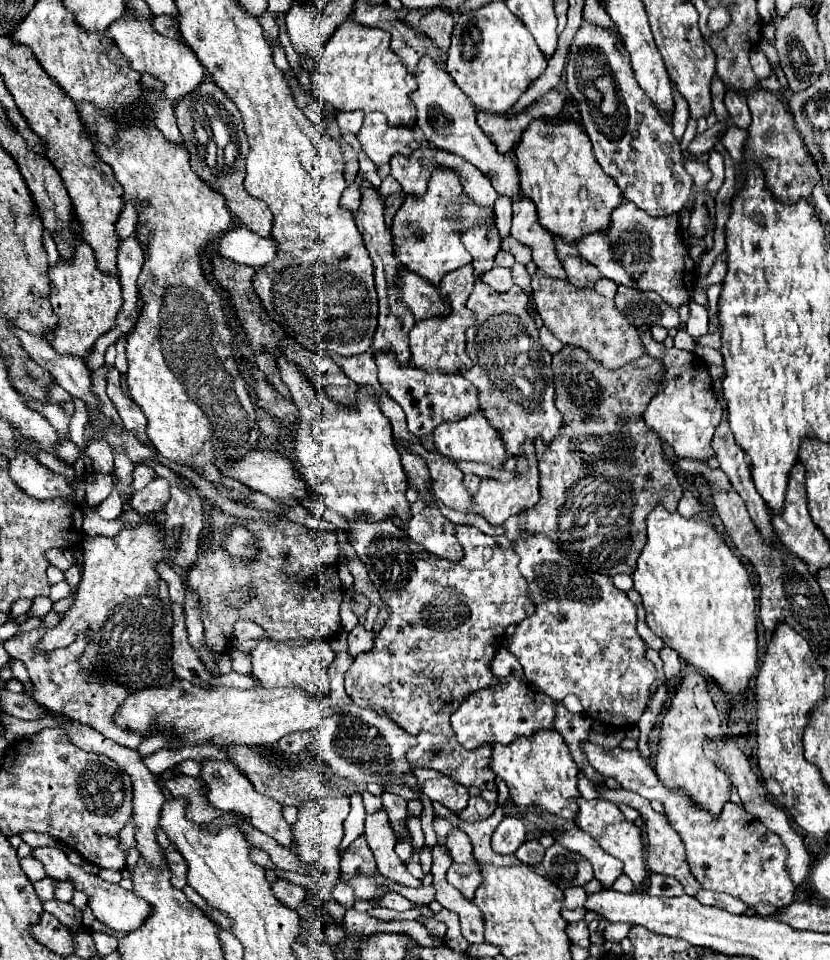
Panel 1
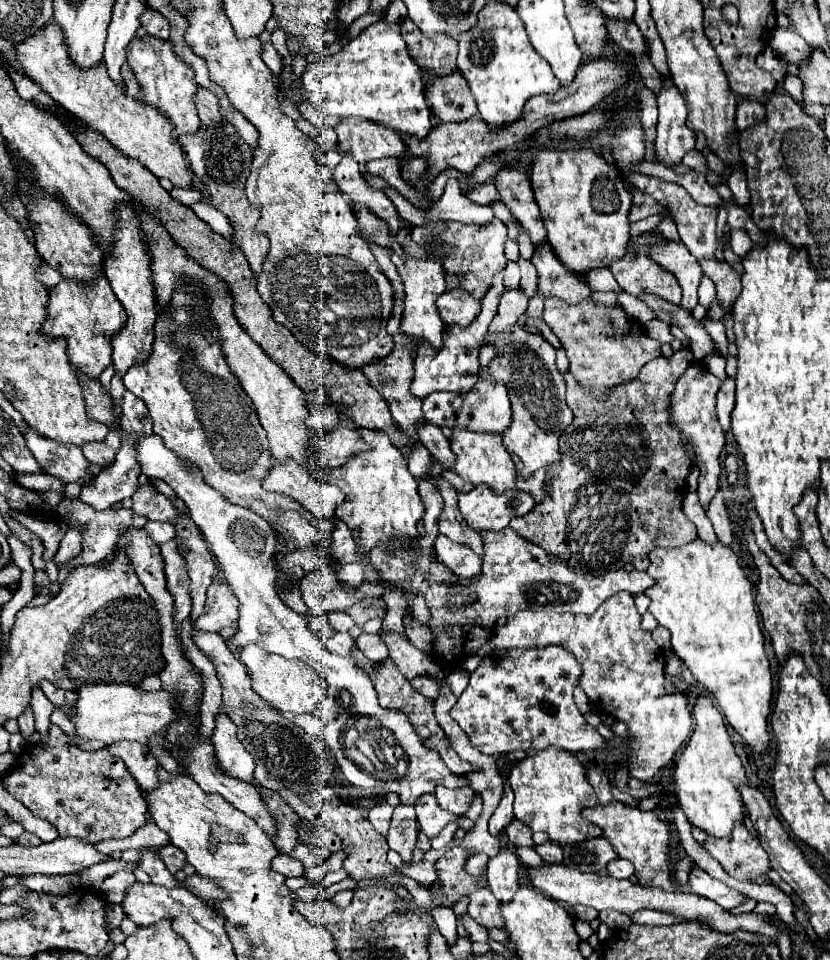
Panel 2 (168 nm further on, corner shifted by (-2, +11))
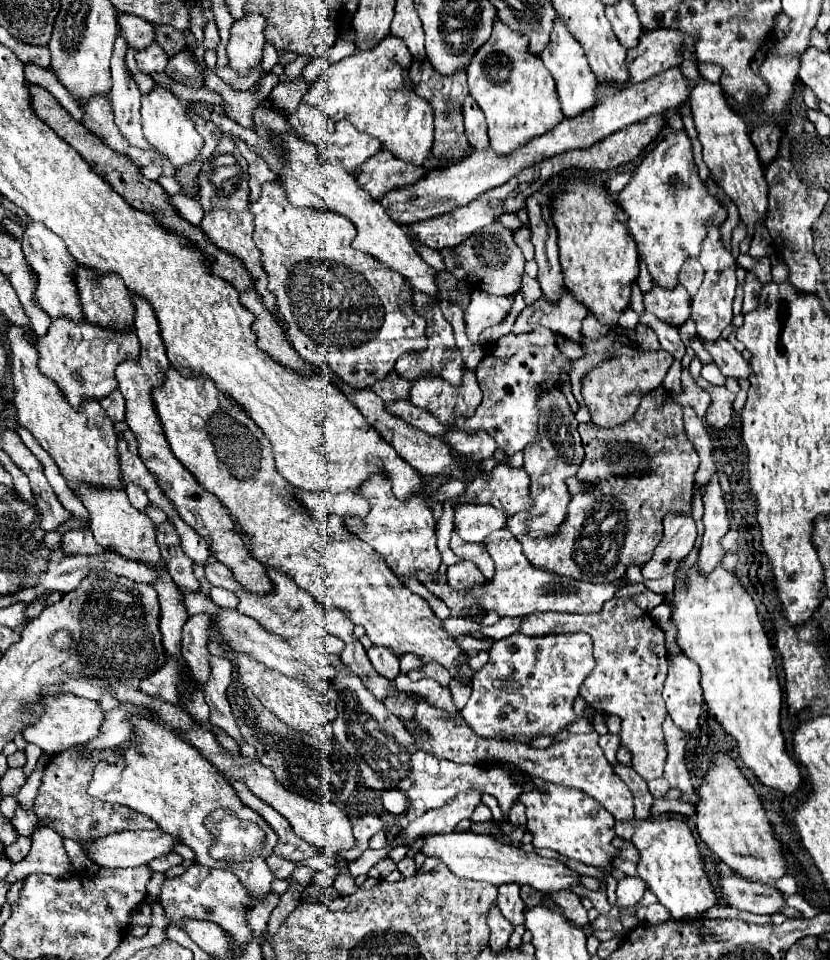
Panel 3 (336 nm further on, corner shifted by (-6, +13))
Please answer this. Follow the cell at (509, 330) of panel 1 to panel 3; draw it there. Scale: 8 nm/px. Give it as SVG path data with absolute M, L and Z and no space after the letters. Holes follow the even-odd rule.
M549 391L549 395L541 395L541 439L537 445L527 447L523 469L531 477L531 499L535 503L529 515L515 515L507 519L507 529L519 537L529 531L543 531L547 537L559 533L567 517L567 505L571 501L571 493L567 489L567 479L577 475L579 465L585 459L583 443L577 431L577 419L569 409L569 403L561 391Z

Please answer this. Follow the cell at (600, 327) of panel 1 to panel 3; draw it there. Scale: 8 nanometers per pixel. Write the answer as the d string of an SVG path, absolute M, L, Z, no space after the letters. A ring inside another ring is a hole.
M625 345L619 349L611 349L611 351L617 351L619 357L593 369L583 379L583 389L581 389L583 399L587 403L587 409L591 413L591 421L597 427L615 427L619 423L629 421L635 415L635 411L641 403L641 397L655 391L657 387L661 387L667 371L673 363L673 355L663 351L663 349L647 353L639 347Z

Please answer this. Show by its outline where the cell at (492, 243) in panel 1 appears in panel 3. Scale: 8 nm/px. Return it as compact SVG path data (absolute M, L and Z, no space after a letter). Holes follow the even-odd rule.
M497 221L489 227L483 227L481 231L475 231L469 239L465 239L465 243L461 243L461 247L445 249L441 251L441 255L447 271L457 279L467 281L475 289L487 291L491 295L511 295L521 289L525 257L513 241L513 231L509 231Z

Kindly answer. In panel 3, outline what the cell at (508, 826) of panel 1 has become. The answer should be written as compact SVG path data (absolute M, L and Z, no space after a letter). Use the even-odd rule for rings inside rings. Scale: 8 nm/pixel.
M515 883L509 885L501 885L499 887L499 897L497 897L497 907L501 909L503 917L513 925L525 925L525 903L519 897L519 887Z

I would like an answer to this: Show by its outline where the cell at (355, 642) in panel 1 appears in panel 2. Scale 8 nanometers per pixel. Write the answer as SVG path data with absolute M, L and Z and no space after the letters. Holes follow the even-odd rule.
M361 633L359 637L357 637L357 649L367 657L367 659L371 659L371 661L383 661L383 659L387 659L387 647L385 647L385 643L381 641L381 637L379 635L369 635L369 633Z

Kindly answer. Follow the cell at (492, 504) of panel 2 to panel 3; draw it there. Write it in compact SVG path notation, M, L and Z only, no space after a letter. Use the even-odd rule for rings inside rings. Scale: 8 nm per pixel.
M459 505L455 513L455 531L467 543L481 543L485 537L505 527L507 517L489 505Z

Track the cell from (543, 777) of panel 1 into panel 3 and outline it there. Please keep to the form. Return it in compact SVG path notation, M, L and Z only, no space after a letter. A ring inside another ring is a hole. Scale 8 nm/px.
M541 779L531 781L537 785L537 789L523 791L519 799L527 807L527 829L533 833L533 847L549 847L567 859L575 859L611 873L613 859L619 853L619 849L611 845L615 837L613 815L609 815L609 811L605 811L595 799L589 799L589 795L583 791L569 791L569 787L541 783Z

